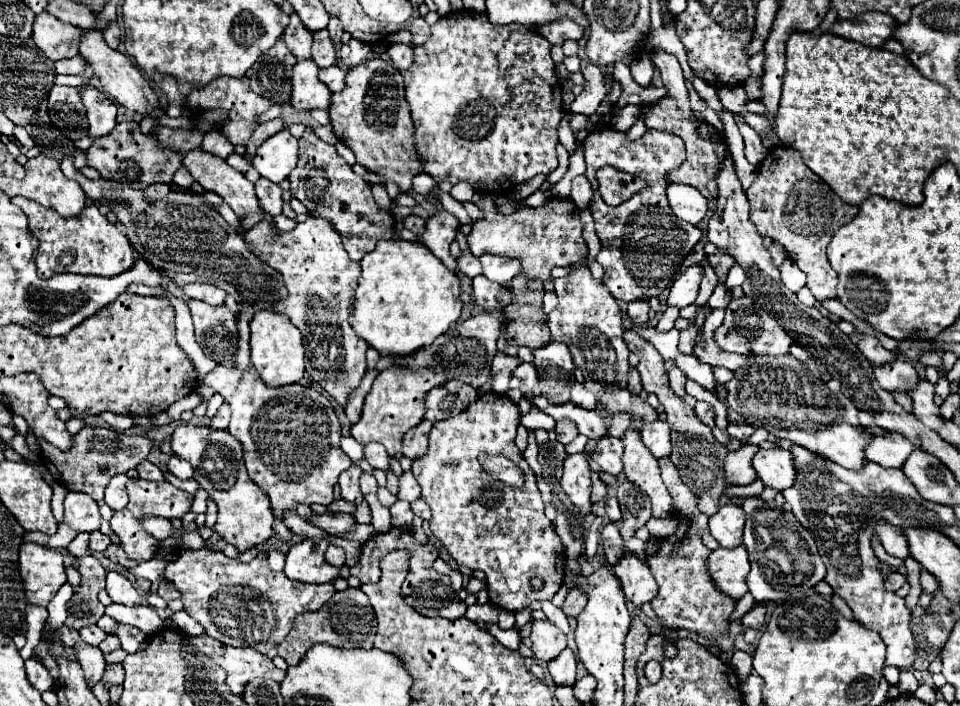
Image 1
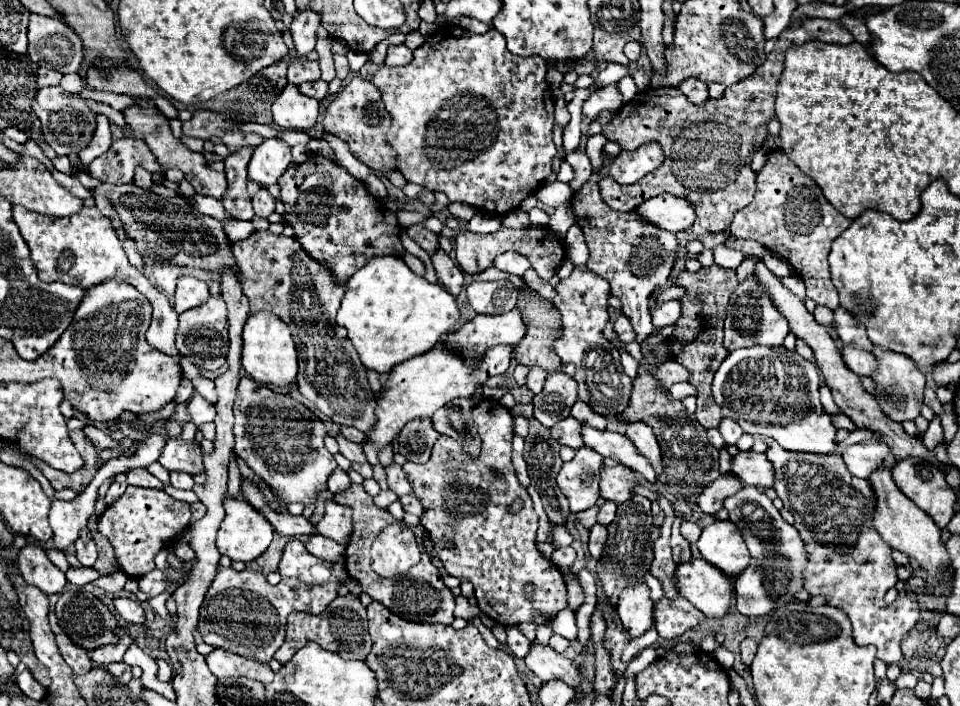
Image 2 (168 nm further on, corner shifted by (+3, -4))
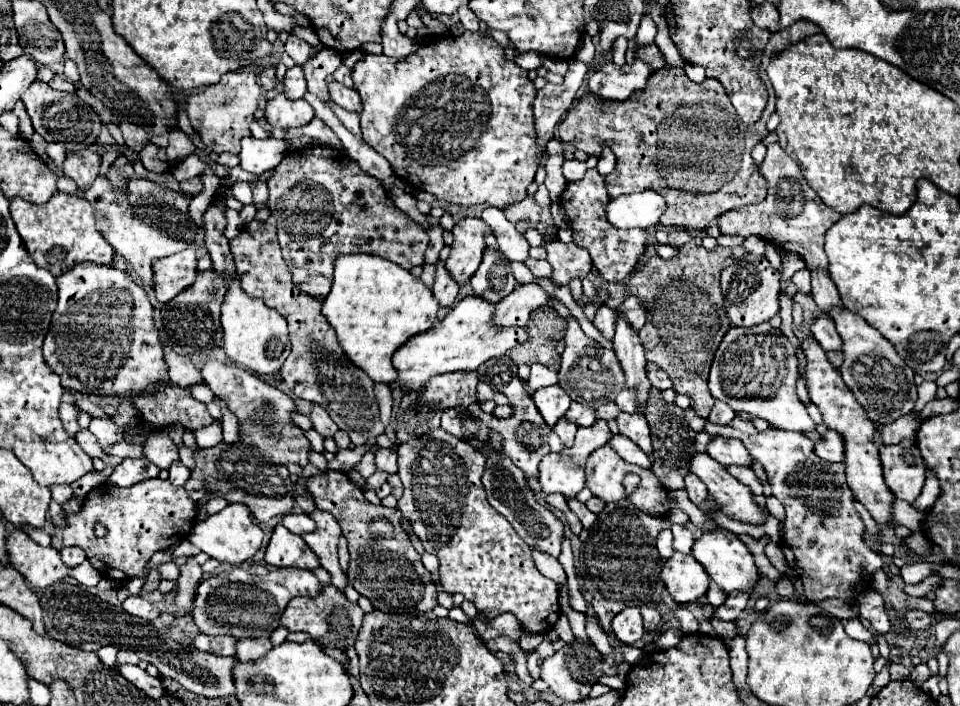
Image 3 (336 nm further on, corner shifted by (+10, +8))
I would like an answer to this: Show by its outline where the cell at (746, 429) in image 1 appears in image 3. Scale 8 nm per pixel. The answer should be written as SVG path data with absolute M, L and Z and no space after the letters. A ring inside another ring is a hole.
M716 401L714 403L714 407L712 407L712 411L710 411L710 421L712 423L718 423L718 425L724 425L724 423L728 423L730 419L734 419L736 417L736 413L734 413L734 409L728 405L728 403L724 403L724 401Z

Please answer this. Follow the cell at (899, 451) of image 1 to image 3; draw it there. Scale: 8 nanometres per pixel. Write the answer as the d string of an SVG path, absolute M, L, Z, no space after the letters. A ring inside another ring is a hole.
M830 429L822 435L822 439L818 443L814 443L814 453L828 463L844 461L844 443L842 443L840 435Z

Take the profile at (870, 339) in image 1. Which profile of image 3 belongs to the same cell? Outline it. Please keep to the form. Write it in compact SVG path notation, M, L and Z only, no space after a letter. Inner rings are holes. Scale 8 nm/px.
M812 269L812 299L822 311L828 311L832 307L842 307L836 285L832 283L826 269Z

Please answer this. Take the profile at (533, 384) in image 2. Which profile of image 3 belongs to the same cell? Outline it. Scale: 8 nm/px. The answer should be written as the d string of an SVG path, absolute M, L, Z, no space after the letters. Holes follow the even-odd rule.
M534 363L530 367L530 381L528 381L530 389L538 391L542 387L550 387L550 385L556 385L556 383L558 383L558 373L556 371L552 371L552 369L548 369L540 363Z

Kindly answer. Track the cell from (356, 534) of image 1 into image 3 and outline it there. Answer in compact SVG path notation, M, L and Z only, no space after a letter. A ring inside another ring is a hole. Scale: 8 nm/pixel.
M280 523L274 527L264 559L268 565L274 565L274 567L300 567L300 569L318 567L316 555L308 551L308 545L304 543L304 539L300 535L290 533Z

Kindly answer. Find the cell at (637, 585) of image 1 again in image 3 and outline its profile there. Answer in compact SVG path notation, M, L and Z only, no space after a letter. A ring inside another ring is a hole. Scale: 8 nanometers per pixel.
M626 607L624 611L620 611L610 625L610 631L614 633L614 637L622 643L622 645L632 645L636 643L642 635L642 619L640 619L640 607Z

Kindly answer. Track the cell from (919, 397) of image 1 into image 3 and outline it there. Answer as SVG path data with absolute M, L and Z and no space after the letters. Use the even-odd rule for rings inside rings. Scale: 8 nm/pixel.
M830 309L828 315L836 323L836 331L842 337L844 363L840 375L850 387L858 403L864 407L872 423L894 423L898 417L908 415L918 399L914 385L914 371L902 363L896 349L878 335L860 315L854 315L848 309Z

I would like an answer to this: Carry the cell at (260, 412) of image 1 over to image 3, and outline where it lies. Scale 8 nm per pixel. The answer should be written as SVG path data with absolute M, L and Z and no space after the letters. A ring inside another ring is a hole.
M208 359L200 365L200 373L204 377L204 383L212 389L214 395L218 395L228 409L240 419L240 437L242 441L252 443L256 449L264 451L274 463L298 463L298 465L308 465L308 451L310 443L302 435L302 429L292 425L290 413L296 409L294 401L278 391L276 387L264 383L262 379L254 375L244 375L246 369L238 365L224 365L218 363L216 359Z

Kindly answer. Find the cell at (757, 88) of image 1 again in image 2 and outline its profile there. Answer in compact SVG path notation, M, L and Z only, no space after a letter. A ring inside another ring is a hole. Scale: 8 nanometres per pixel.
M807 19L807 23L795 31L785 29L777 37L775 49L767 55L763 65L757 67L755 75L727 87L721 101L709 99L705 105L693 105L677 87L659 87L637 93L633 101L619 109L611 125L605 127L603 135L609 141L617 141L623 149L635 149L647 141L657 141L661 143L667 159L663 167L645 175L635 185L623 189L619 187L615 191L617 195L601 195L603 201L615 211L633 211L649 197L671 193L695 203L697 219L687 231L693 235L701 235L703 231L727 231L735 211L751 203L755 193L755 173L749 163L753 151L763 145L767 121L773 117L775 85L783 71L785 51L791 45L801 45L813 39L837 45L849 45L855 41L847 27L837 19Z

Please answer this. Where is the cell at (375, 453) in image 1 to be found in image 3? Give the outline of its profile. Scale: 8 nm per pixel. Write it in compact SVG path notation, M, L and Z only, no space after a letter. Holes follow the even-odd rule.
M312 403L312 411L310 411L310 421L312 421L312 427L320 433L320 435L334 435L338 431L338 427L332 423L332 419L328 417L328 411L324 411L324 407Z

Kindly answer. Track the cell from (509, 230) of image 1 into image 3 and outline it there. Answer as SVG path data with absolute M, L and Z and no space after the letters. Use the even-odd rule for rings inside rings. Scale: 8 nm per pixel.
M460 219L454 227L454 243L450 257L446 259L446 269L452 279L462 287L476 273L482 253L484 253L484 235L492 233L482 219Z

